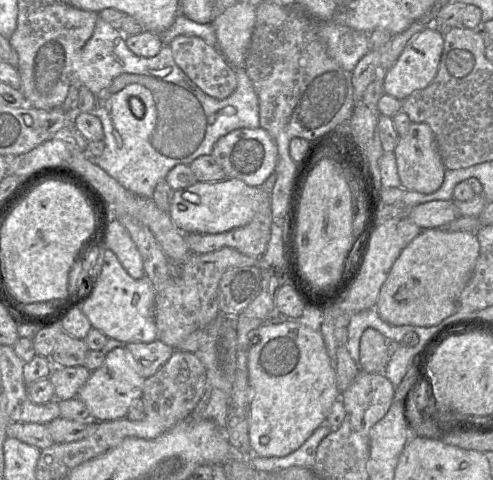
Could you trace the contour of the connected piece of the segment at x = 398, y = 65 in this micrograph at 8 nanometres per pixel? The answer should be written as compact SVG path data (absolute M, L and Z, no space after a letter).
M428 26L419 32L409 41L395 64L387 71L384 78L385 93L403 100L414 91L426 88L439 69L443 45L444 35L435 26Z

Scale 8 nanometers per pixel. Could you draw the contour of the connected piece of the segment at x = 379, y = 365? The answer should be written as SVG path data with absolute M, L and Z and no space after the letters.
M367 328L360 339L359 367L367 373L384 374L389 362L385 337L373 328Z

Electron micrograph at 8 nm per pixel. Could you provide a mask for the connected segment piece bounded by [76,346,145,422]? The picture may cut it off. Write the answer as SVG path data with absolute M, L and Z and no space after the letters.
M125 346L117 347L105 355L105 360L99 368L91 371L76 397L87 406L91 420L112 421L126 417L131 404L141 398L144 382L145 379L132 366Z

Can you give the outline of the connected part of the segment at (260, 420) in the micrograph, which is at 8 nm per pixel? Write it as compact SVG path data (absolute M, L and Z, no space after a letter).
M295 319L263 323L249 333L249 340L251 453L260 457L286 456L326 423L333 403L340 398L335 370L321 332Z

